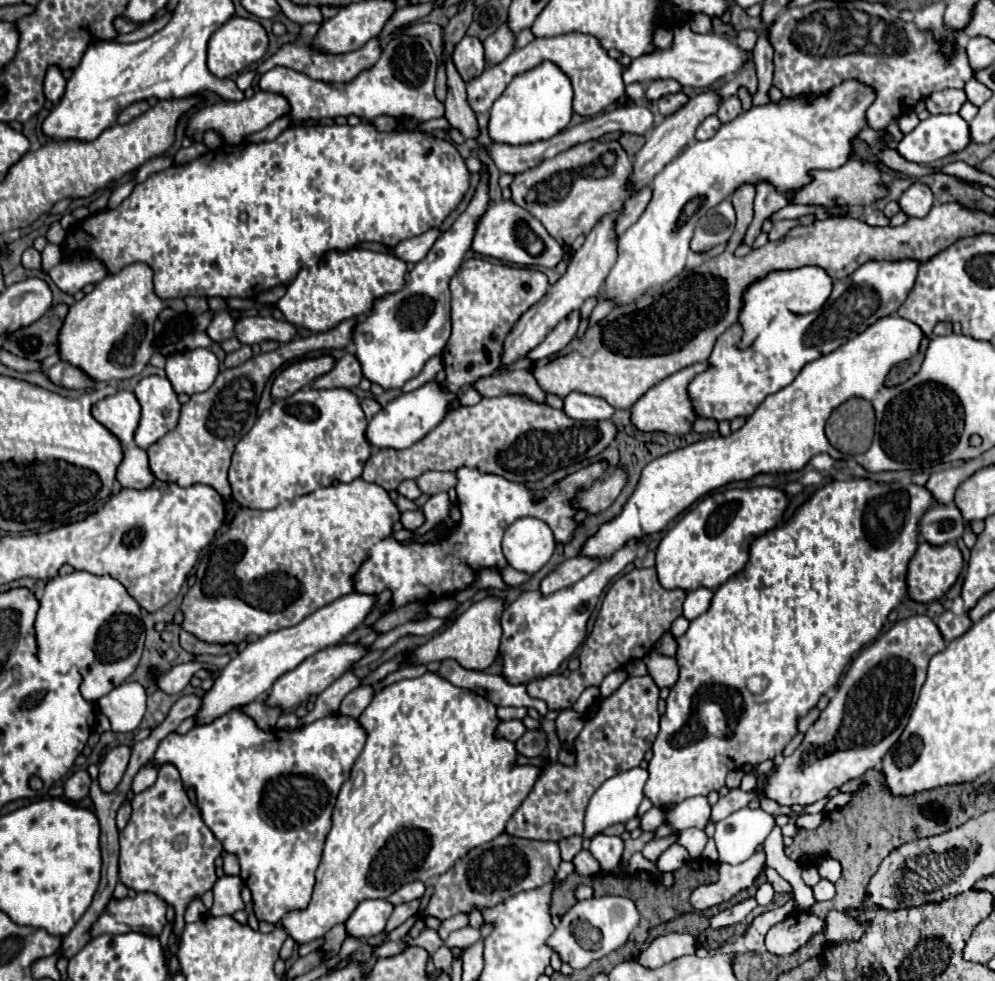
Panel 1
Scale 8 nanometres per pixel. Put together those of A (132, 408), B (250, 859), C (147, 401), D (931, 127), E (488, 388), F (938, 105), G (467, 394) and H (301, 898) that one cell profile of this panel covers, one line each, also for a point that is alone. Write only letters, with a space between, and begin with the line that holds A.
A
B H
C
D
E
F
G

